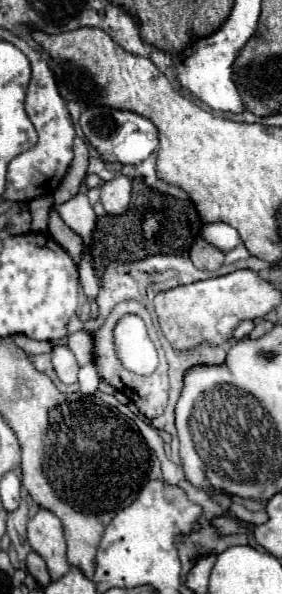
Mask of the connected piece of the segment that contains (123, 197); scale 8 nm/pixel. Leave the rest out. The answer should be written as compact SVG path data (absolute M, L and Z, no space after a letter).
M117 176L101 186L101 204L107 214L117 216L123 214L129 206L131 198L131 182L125 176Z

